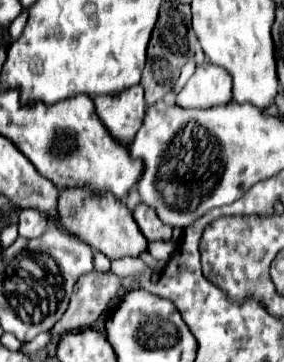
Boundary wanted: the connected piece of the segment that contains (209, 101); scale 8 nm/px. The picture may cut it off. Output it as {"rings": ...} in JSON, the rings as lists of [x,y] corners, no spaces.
{"rings":[[[209,61],[197,65],[193,77],[177,93],[175,103],[189,109],[207,109],[231,101],[231,75]]]}

